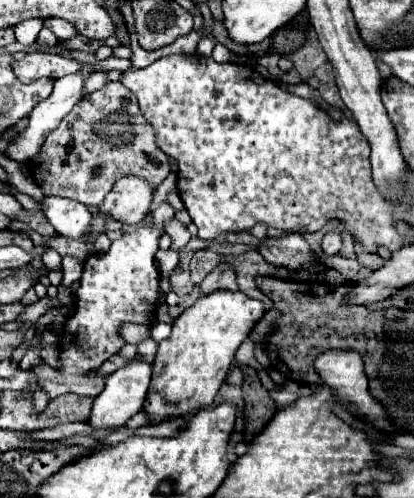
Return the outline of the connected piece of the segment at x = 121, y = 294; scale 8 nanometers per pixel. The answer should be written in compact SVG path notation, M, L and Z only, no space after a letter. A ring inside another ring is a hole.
M162 202L154 212L154 226L138 226L132 232L126 232L120 240L114 240L108 252L86 258L80 288L76 290L76 310L60 334L62 348L56 370L62 376L54 380L38 380L40 388L48 394L48 400L54 400L60 394L96 398L104 390L106 380L92 380L88 374L96 372L110 356L122 350L126 344L120 334L122 324L134 322L150 328L156 322L160 272L156 268L154 254L158 250L158 240L164 234L162 222L172 216L172 208Z

